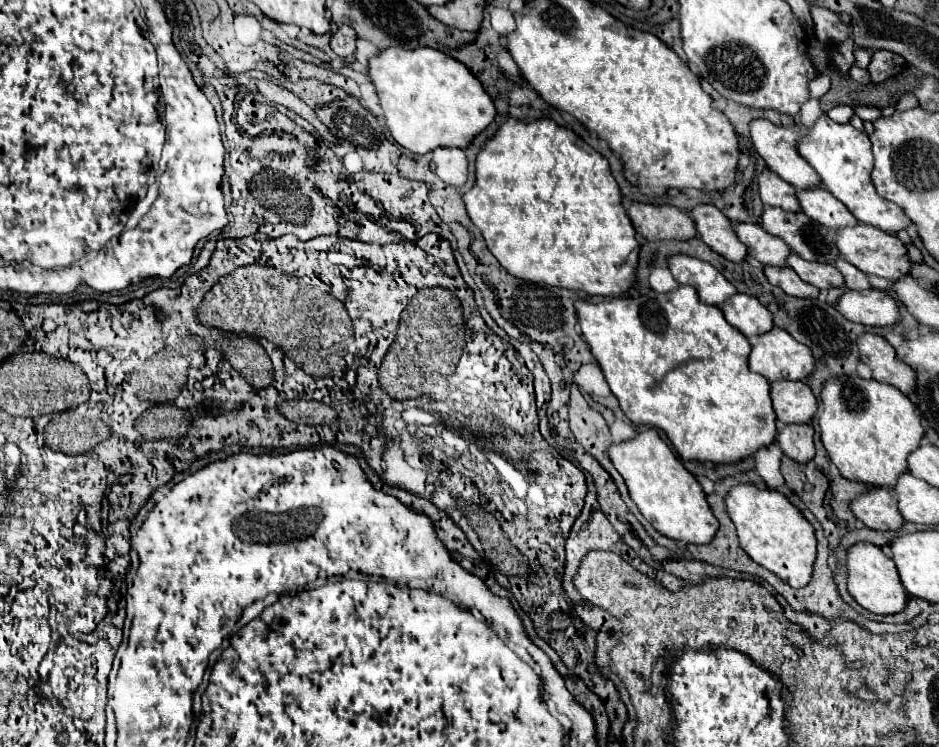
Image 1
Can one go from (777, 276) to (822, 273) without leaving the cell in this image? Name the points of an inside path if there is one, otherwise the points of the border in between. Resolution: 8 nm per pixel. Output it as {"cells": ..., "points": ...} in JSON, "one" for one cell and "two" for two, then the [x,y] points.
{"cells":"two","points":[[788,267],[793,268],[805,282],[816,286],[820,290]]}

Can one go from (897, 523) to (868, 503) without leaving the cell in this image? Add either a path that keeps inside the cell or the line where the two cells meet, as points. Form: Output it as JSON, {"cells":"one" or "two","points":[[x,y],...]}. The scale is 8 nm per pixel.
{"cells":"one","points":[[881,507]]}

